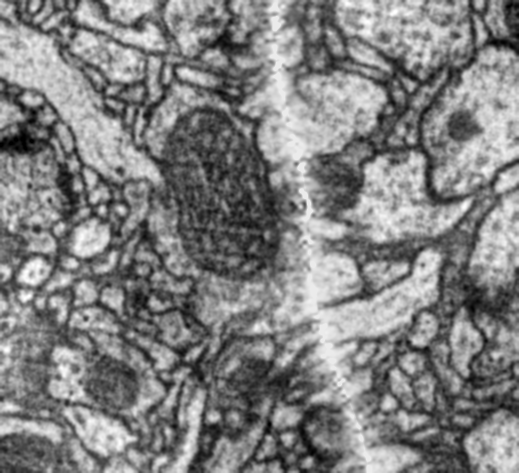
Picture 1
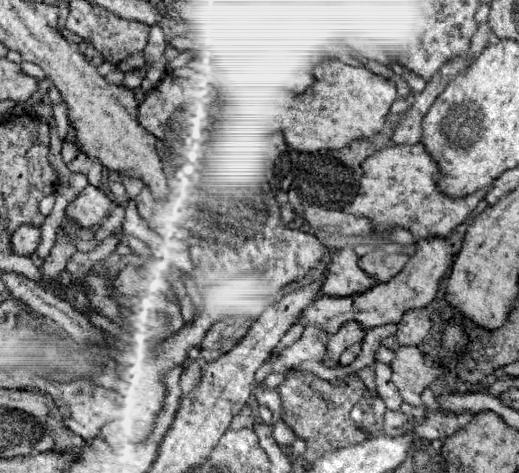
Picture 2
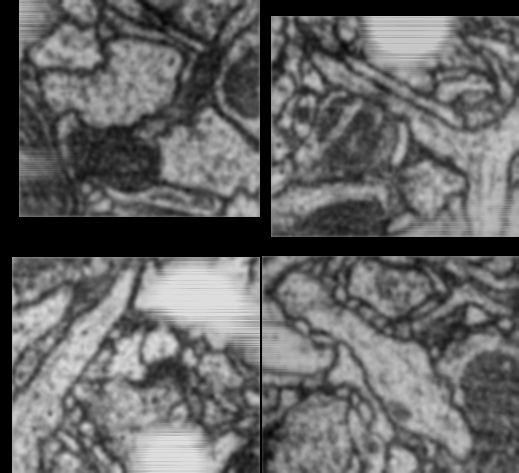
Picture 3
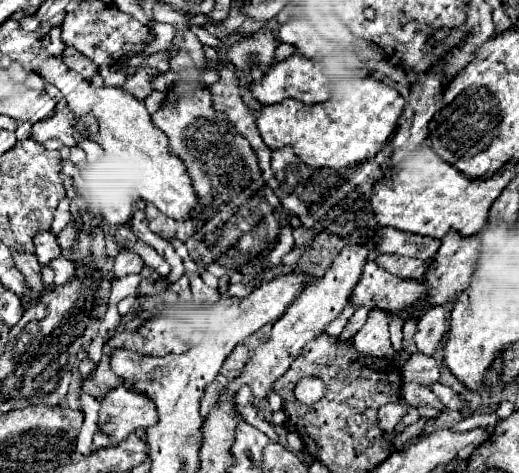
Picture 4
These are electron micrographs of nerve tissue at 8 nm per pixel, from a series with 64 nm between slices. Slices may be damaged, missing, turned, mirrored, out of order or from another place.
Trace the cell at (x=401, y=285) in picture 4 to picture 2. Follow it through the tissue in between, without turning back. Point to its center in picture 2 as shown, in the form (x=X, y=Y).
(x=215, y=196)

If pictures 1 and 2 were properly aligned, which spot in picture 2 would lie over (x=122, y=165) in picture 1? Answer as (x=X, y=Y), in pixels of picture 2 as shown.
(x=115, y=144)

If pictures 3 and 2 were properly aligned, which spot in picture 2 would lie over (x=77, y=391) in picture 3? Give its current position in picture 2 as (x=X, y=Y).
(x=266, y=369)

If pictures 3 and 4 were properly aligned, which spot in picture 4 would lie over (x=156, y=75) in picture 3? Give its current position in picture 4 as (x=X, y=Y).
(x=370, y=116)

